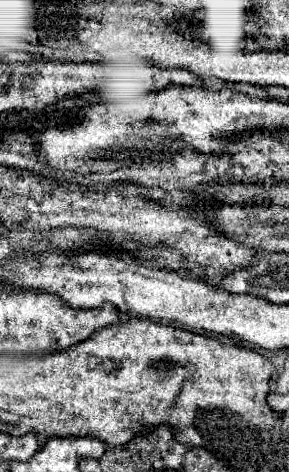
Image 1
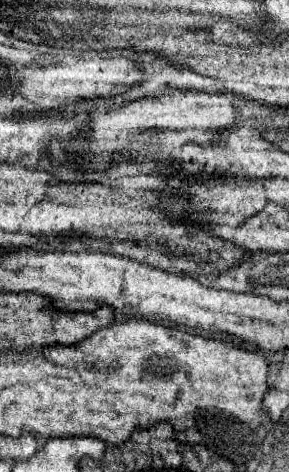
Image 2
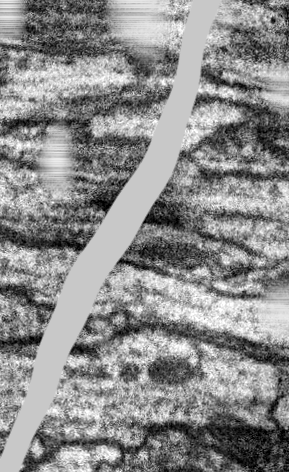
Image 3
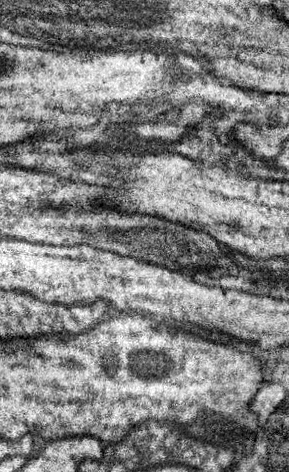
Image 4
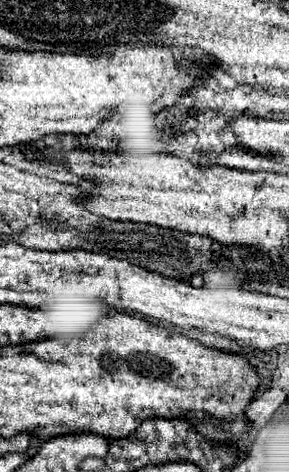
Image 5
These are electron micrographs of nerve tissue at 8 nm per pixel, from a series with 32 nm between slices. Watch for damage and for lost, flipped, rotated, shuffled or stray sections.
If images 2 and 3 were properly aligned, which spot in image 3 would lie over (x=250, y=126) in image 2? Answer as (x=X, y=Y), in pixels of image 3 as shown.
(x=265, y=131)

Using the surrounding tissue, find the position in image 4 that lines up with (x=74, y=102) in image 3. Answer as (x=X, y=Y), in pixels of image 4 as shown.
(x=87, y=105)

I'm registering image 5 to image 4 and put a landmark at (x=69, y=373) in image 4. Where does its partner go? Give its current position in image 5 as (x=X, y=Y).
(x=70, y=373)

